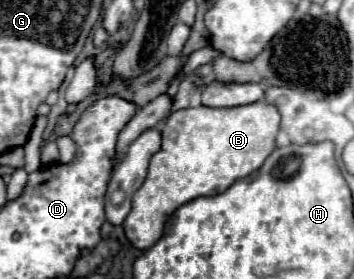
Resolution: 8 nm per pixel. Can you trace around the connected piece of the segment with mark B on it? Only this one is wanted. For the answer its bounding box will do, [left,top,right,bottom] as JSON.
[122,102,280,250]

